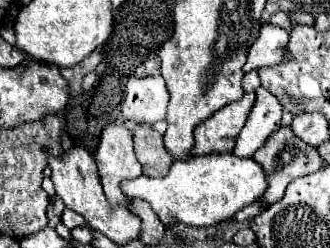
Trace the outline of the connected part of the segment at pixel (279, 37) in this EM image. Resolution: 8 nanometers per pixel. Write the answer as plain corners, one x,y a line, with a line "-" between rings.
264,24
260,28
258,38
252,42
252,46
248,50
248,60
244,64
244,72
278,64
284,56
286,44
288,44
286,30
282,30
278,26

